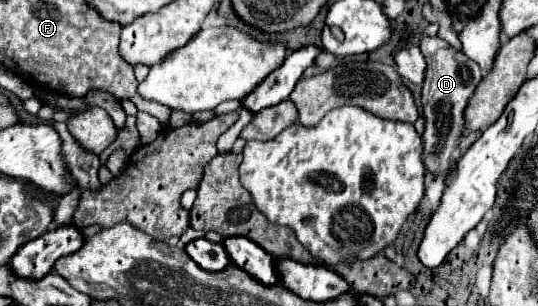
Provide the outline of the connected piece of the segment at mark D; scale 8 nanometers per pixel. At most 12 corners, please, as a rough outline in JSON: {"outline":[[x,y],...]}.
{"outline":[[421,34],[423,162],[445,178],[481,68]]}

